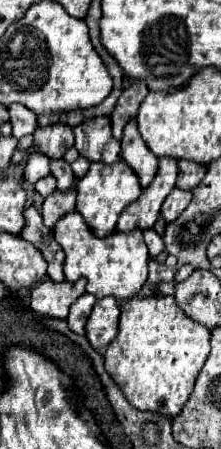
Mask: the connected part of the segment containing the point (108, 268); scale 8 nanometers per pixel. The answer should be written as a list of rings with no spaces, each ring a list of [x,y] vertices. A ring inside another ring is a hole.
[[[77,211],[69,212],[69,216],[61,216],[53,226],[53,236],[65,250],[65,280],[77,280],[81,276],[87,278],[87,292],[97,298],[115,296],[117,300],[127,300],[135,296],[149,274],[149,250],[143,242],[143,234],[137,232],[111,232],[105,238],[93,234],[93,230],[85,224],[85,220]]]

